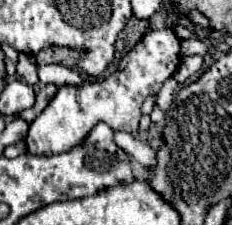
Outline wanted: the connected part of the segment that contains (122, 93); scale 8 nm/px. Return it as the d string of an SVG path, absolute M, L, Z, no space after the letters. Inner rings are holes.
M160 29L150 31L138 41L126 57L120 59L116 73L108 75L106 79L96 81L82 81L80 87L62 85L58 87L56 95L48 103L48 107L30 123L26 145L30 153L38 155L54 155L70 151L72 147L80 145L88 131L104 121L114 131L128 131L138 133L140 121L140 105L152 93L158 93L162 83L172 77L180 63L180 39L176 37L174 29Z

